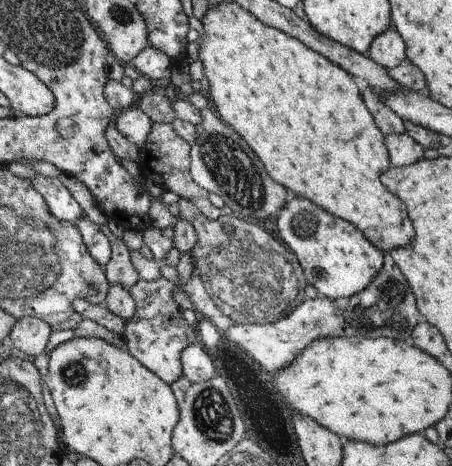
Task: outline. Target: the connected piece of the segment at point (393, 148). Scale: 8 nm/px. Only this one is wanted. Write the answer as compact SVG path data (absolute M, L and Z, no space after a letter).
M407 131L386 135L385 145L389 152L390 166L408 166L424 158L423 146Z

